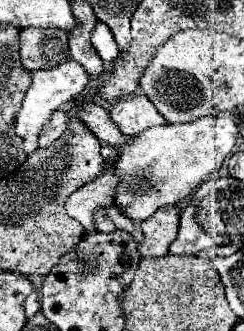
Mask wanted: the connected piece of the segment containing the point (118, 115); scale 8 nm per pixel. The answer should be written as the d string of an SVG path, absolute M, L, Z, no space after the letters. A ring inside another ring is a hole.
M135 94L115 102L109 114L113 122L121 128L121 132L125 132L127 136L137 136L151 126L165 124L165 118L143 94Z

